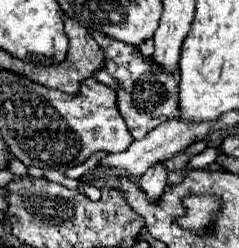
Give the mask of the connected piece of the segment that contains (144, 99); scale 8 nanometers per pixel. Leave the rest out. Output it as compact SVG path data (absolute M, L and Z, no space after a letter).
M91 30L91 36L105 52L103 68L117 80L117 108L133 134L133 138L143 138L149 130L161 122L181 116L179 108L179 70L173 74L165 72L153 58L143 56L133 44L105 36L99 30Z

